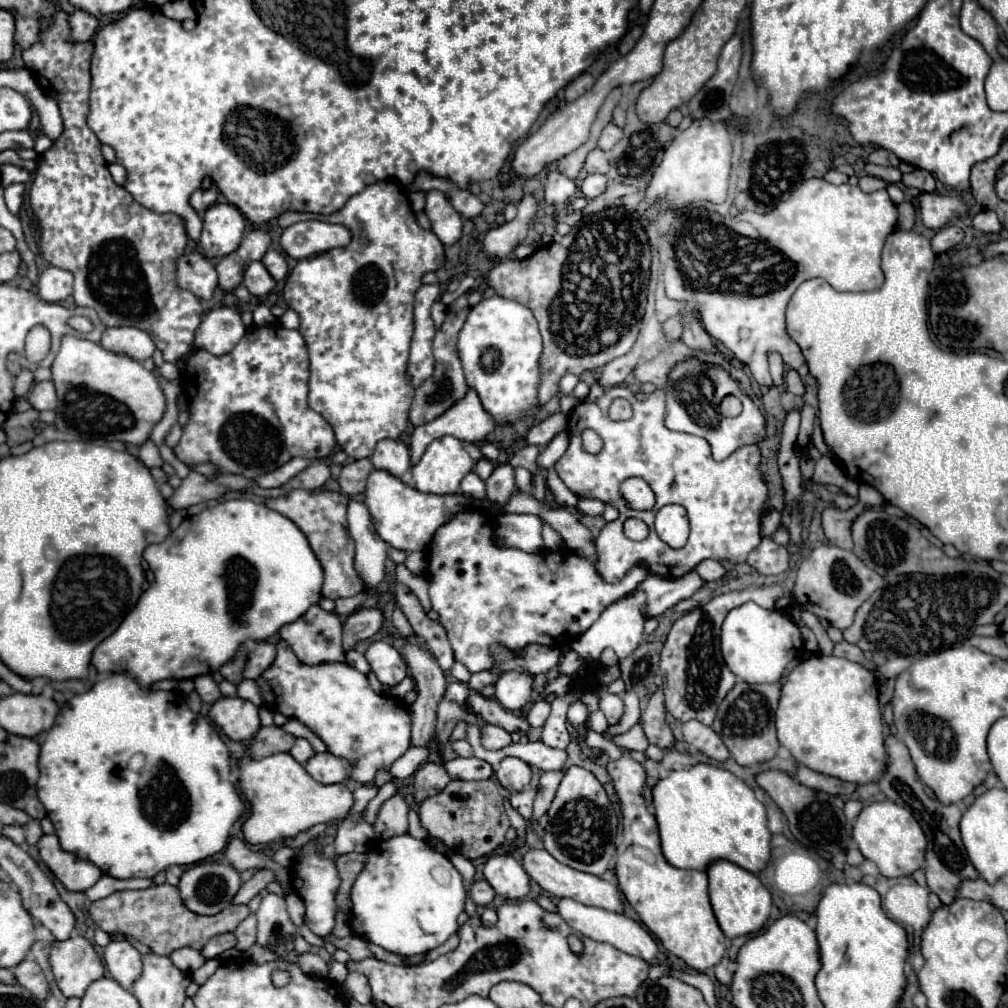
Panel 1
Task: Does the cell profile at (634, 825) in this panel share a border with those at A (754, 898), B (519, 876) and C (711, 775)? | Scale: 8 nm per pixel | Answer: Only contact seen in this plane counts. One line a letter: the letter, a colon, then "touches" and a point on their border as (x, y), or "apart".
A: touches (711, 906)
B: apart
C: touches (662, 852)

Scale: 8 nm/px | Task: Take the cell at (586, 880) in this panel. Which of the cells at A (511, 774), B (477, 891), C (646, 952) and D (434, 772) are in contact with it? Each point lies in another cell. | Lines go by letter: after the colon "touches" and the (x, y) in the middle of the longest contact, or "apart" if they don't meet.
A: apart
B: apart
C: touches (589, 905)
D: apart

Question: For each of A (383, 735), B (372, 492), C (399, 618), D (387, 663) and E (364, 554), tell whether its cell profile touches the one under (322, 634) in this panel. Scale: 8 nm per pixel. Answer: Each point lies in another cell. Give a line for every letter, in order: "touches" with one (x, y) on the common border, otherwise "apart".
A: touches (307, 663)
B: apart
C: apart
D: apart
E: apart

